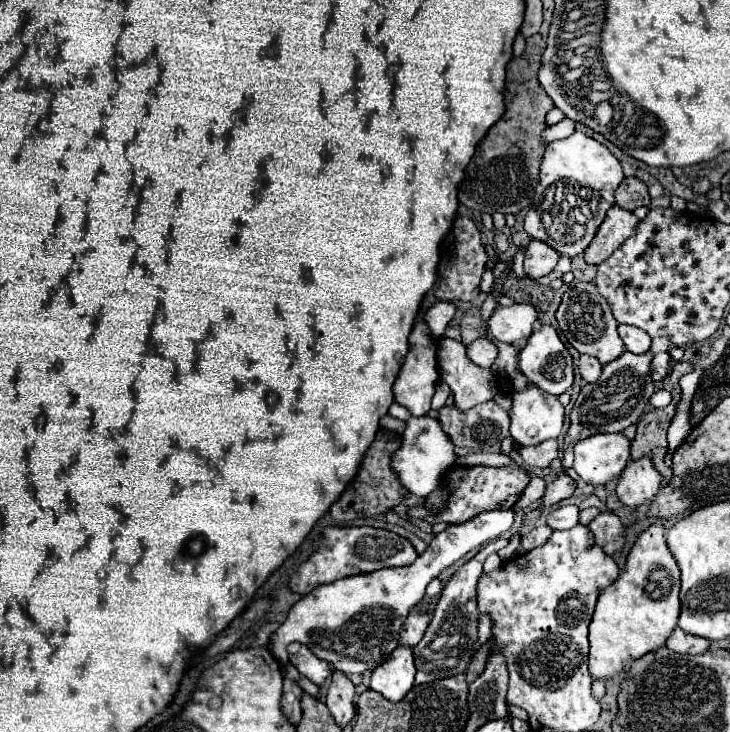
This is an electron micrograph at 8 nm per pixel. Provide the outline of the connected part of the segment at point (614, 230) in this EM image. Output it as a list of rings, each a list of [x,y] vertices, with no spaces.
[[[613,205],[607,211],[607,217],[603,225],[599,227],[599,233],[593,237],[591,245],[585,249],[585,263],[599,265],[611,257],[615,249],[619,249],[633,233],[639,219],[617,205]]]

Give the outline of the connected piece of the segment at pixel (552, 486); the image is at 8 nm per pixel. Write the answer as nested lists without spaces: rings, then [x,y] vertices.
[[[563,473],[557,475],[557,479],[551,481],[551,483],[547,485],[547,489],[545,489],[543,505],[555,505],[555,503],[571,497],[573,491],[575,491],[575,487],[577,487],[577,485],[575,485],[575,481],[573,481],[571,477],[567,477],[567,475],[563,475]]]

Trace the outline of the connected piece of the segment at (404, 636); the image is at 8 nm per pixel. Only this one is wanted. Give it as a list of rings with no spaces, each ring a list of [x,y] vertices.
[[[415,609],[409,613],[407,621],[403,621],[403,631],[399,631],[399,645],[407,645],[407,647],[415,647],[427,625],[429,625],[429,613],[417,613]]]

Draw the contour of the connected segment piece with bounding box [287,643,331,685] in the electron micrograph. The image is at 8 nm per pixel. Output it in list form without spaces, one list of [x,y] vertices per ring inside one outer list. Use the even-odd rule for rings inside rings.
[[[291,643],[287,647],[289,661],[303,673],[307,679],[311,679],[315,685],[323,685],[323,681],[331,675],[331,665],[327,661],[319,661],[305,645]]]

